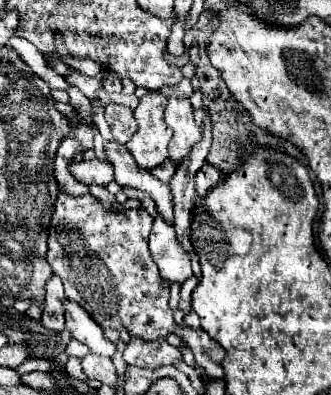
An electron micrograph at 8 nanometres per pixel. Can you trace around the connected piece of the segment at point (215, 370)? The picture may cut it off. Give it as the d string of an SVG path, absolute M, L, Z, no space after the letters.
M59 189L55 199L55 209L49 223L49 251L47 263L53 273L61 277L65 295L79 303L103 329L121 329L125 327L133 337L155 341L157 337L167 337L167 333L179 335L193 351L197 365L201 365L209 377L221 379L223 367L221 361L225 357L225 349L219 347L205 331L195 331L191 327L179 327L173 319L173 311L169 309L169 289L161 285L159 267L149 251L149 219L153 219L145 209L125 209L125 211L109 211L105 209L91 193L73 197Z

